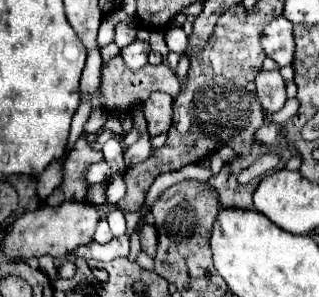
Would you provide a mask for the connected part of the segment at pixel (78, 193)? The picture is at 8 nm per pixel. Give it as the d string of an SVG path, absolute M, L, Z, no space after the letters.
M85 132L77 140L77 144L67 152L63 164L63 182L57 186L49 198L45 200L47 206L61 206L63 202L87 202L89 182L85 180L85 172L91 164L103 160L101 152L95 152L85 142Z

